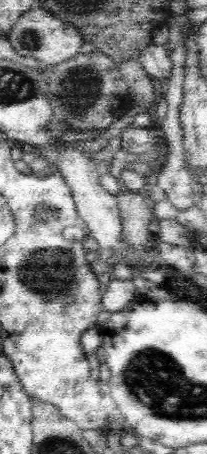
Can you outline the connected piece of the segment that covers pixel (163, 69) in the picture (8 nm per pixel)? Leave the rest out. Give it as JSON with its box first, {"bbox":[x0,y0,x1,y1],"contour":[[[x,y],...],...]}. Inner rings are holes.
{"bbox":[137,41,172,86],"contour":[[[150,41],[150,43],[140,51],[137,60],[156,84],[163,84],[165,86],[169,83],[172,60],[170,56],[168,56],[165,46]]]}

